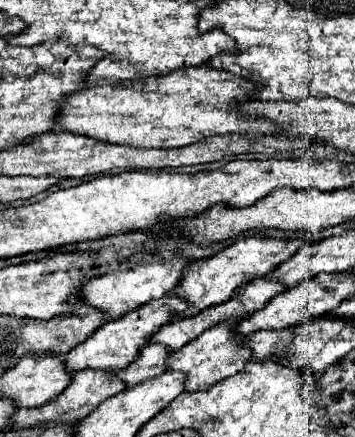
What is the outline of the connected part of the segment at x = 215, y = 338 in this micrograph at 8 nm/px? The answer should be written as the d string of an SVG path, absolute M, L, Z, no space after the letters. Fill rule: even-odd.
M217 324L209 330L205 330L203 334L199 334L199 338L191 340L179 352L175 352L173 358L169 358L169 370L167 372L171 372L171 370L183 372L187 376L185 378L185 390L187 392L195 392L201 386L213 386L217 382L221 382L223 378L229 378L229 376L241 372L243 366L249 362L251 350L247 346L243 346L241 342L243 342L243 338L235 336L231 332L231 326Z

